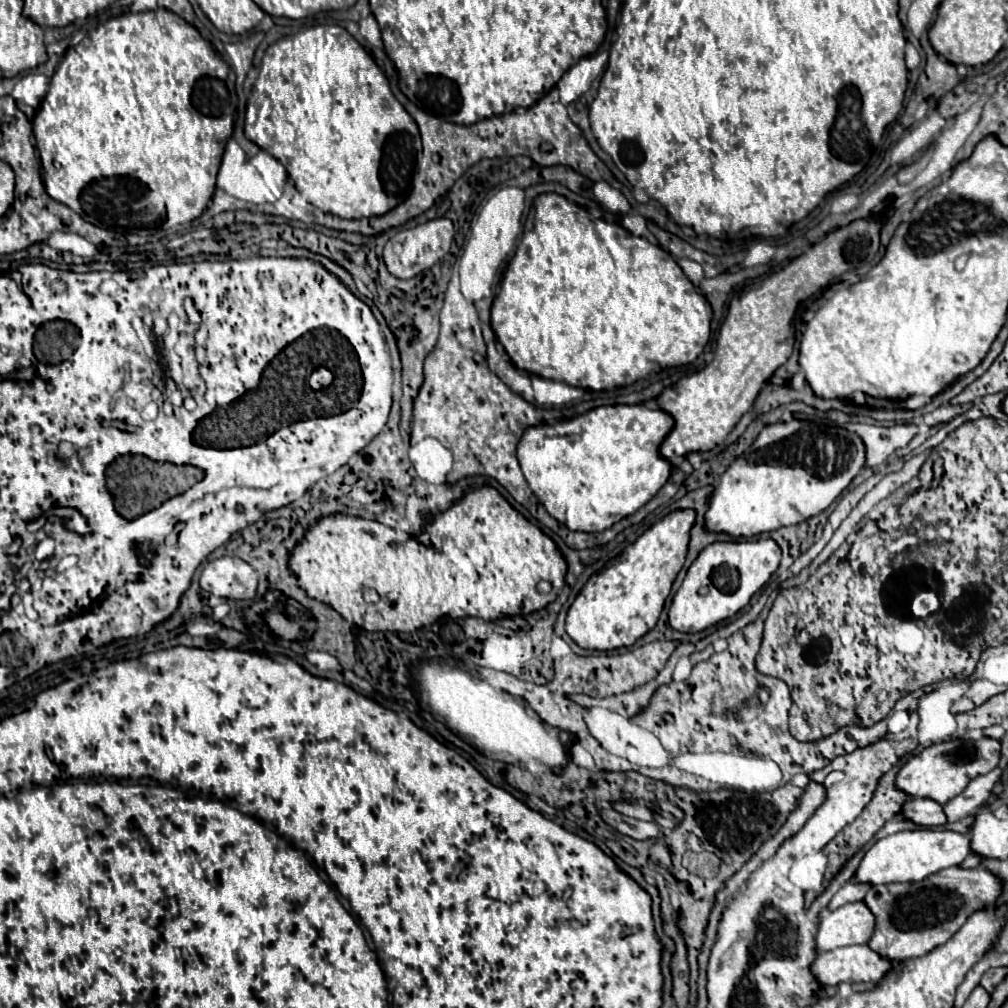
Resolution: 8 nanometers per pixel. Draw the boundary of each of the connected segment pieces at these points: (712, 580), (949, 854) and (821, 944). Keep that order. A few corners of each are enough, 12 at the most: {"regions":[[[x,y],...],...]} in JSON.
{"regions":[[[771,537],[715,541],[669,609],[681,633],[749,605],[779,567]],[[899,831],[863,857],[861,883],[921,881],[961,865],[971,837]],[[865,901],[825,911],[817,949],[867,943],[875,915]]]}

